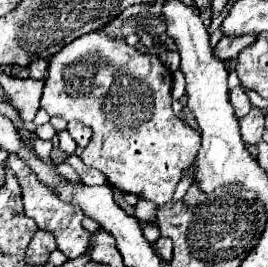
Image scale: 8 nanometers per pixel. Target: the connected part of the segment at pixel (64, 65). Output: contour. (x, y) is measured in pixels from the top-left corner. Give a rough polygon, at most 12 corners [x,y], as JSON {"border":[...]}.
{"border":[[97,30],[51,56],[41,108],[79,158],[163,206],[199,132],[155,54]]}

